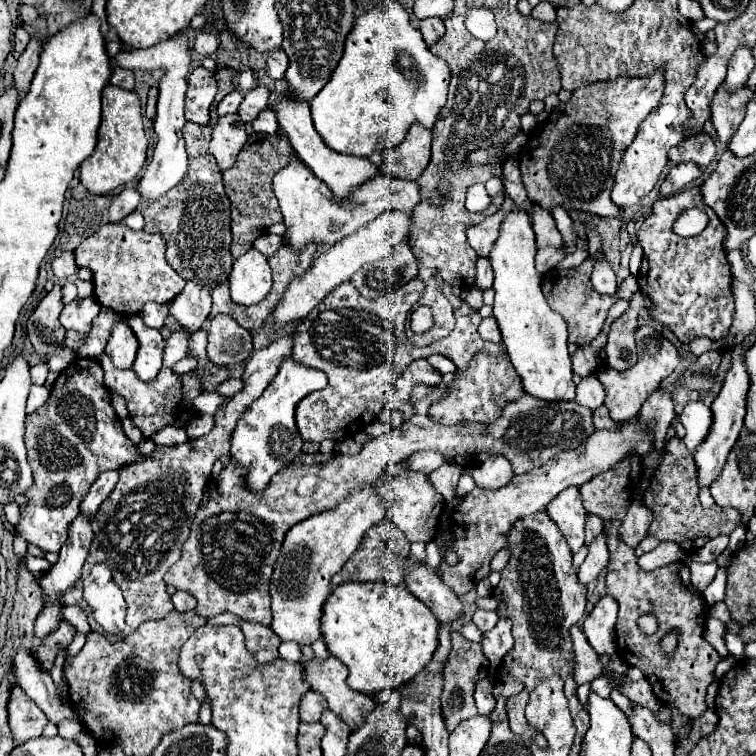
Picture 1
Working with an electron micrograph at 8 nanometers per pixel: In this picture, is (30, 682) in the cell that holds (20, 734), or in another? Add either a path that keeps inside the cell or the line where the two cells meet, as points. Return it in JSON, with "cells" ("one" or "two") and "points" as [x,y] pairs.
{"cells":"two","points":[[17,686],[20,686],[38,704],[38,707],[48,717],[49,722]]}

